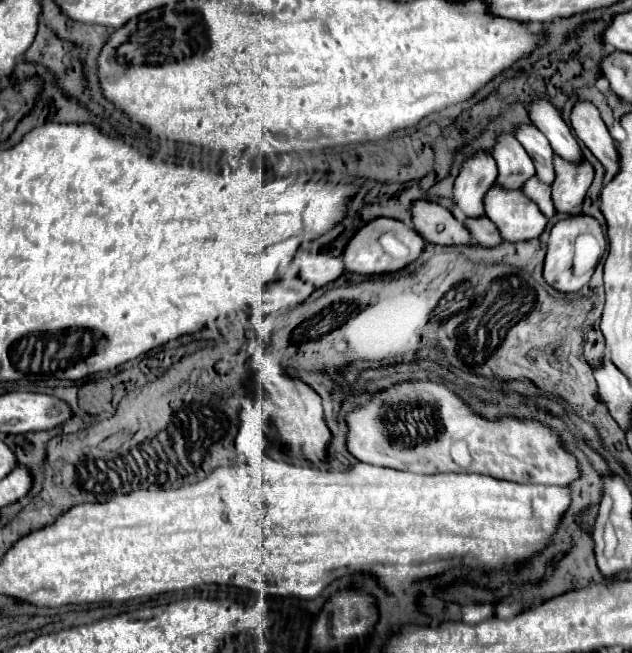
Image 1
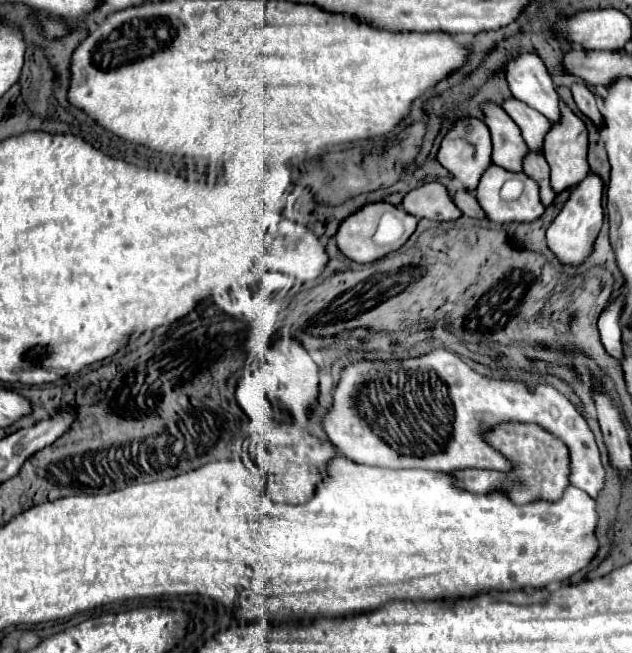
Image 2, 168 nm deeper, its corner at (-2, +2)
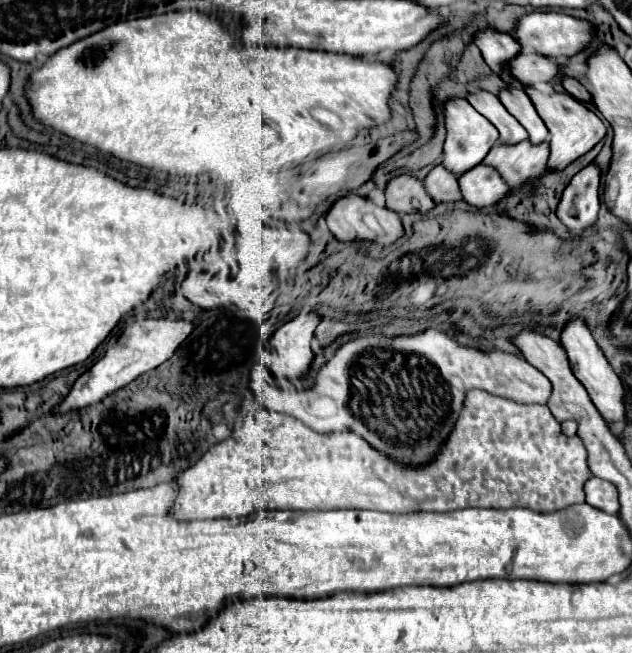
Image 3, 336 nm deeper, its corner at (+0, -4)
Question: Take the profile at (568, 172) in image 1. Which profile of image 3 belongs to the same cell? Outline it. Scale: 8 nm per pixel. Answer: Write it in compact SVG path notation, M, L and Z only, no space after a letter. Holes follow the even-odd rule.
M528 87L528 95L550 133L548 135L548 139L550 139L548 141L550 143L550 159L548 159L550 171L562 171L564 167L568 167L570 163L574 163L576 159L586 155L606 135L606 127L596 117L596 113L592 113L584 103L576 101L572 95L568 95L568 93L544 95L532 87Z

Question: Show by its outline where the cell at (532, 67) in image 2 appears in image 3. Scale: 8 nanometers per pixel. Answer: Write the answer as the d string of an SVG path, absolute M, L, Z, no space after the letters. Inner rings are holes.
M486 29L482 33L478 33L474 37L474 43L478 45L478 49L482 51L484 61L488 63L488 67L508 85L508 87L516 87L516 89L526 89L516 77L512 77L508 73L508 65L510 59L518 57L522 53L520 43L506 33L498 33L494 29Z

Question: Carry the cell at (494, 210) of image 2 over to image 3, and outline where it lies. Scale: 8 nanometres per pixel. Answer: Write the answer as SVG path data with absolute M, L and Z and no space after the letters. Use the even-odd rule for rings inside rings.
M488 165L474 167L472 171L468 171L468 175L460 177L458 183L464 201L476 209L490 209L506 199L512 191L508 183L504 183L500 173Z

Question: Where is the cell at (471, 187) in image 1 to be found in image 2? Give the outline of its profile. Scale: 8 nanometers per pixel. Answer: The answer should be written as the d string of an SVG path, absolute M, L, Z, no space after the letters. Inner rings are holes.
M460 117L460 119L456 119L454 127L442 139L442 145L440 145L440 151L438 151L440 165L446 167L452 173L452 177L456 177L458 183L468 191L476 189L482 173L492 163L490 157L492 157L490 131L488 131L488 125L478 117Z

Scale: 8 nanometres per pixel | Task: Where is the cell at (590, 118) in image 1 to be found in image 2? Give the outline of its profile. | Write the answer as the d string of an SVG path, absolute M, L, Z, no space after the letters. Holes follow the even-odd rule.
M574 83L570 87L572 95L574 95L574 101L576 101L576 107L580 113L584 113L586 117L590 117L596 125L602 125L602 115L596 107L596 97L594 93L584 85L584 83Z

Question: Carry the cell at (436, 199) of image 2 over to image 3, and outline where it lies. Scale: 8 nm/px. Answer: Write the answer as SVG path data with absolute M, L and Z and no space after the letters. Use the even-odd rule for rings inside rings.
M400 175L386 187L386 205L396 213L428 213L436 207L424 183L412 175Z

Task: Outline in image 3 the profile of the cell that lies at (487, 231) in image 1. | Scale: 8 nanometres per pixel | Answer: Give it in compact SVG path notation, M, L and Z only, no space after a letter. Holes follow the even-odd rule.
M436 165L430 171L430 175L424 181L424 187L428 189L430 197L436 203L456 203L456 201L462 201L458 179L450 171L446 171L442 165Z

